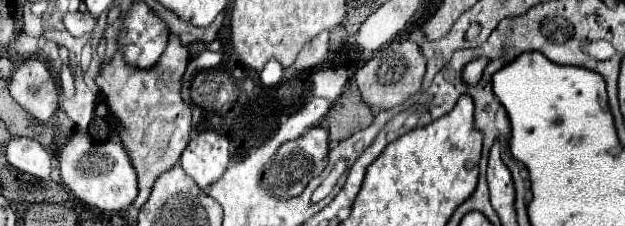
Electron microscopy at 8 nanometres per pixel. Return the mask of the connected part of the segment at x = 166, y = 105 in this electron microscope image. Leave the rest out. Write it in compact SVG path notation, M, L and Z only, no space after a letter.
M171 34L167 50L151 70L131 68L129 64L125 64L121 52L117 52L113 60L101 68L101 74L95 76L97 86L105 94L109 108L119 118L117 134L123 138L123 144L139 176L139 196L133 202L133 206L137 208L145 204L155 180L163 172L173 168L173 164L179 160L183 148L189 142L191 110L187 104L183 104L179 96L181 76L187 68L187 62L189 52L181 44L181 40Z

